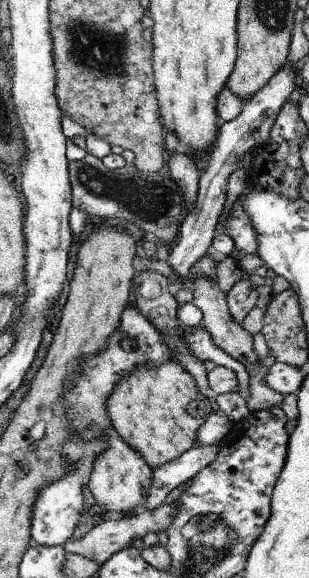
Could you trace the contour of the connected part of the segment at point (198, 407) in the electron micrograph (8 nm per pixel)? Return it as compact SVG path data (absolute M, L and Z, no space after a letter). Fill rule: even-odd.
M177 360L138 367L115 385L107 410L117 436L136 450L152 470L195 447L198 428L212 413L209 399Z

